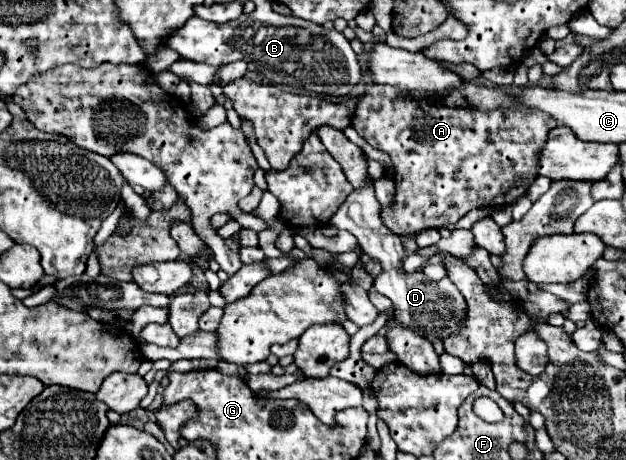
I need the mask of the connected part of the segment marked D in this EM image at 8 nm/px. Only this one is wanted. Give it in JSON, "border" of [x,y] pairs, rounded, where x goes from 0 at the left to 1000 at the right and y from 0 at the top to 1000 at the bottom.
{"border":[[[578,404],[572,413],[559,417],[559,430],[537,457],[534,474],[527,474],[527,491],[537,491],[540,500],[556,500],[569,513],[575,539],[591,561],[604,565],[610,574],[610,591],[597,609],[597,626],[626,652],[629,661],[629,691],[633,700],[652,709],[665,726],[674,726],[687,743],[696,735],[716,735],[719,726],[728,726],[735,717],[735,704],[744,691],[744,657],[735,639],[735,630],[716,609],[706,604],[703,613],[687,613],[674,591],[649,596],[642,587],[642,561],[645,552],[639,513],[617,500],[617,491],[607,478],[607,443],[597,426],[597,404]]]}

